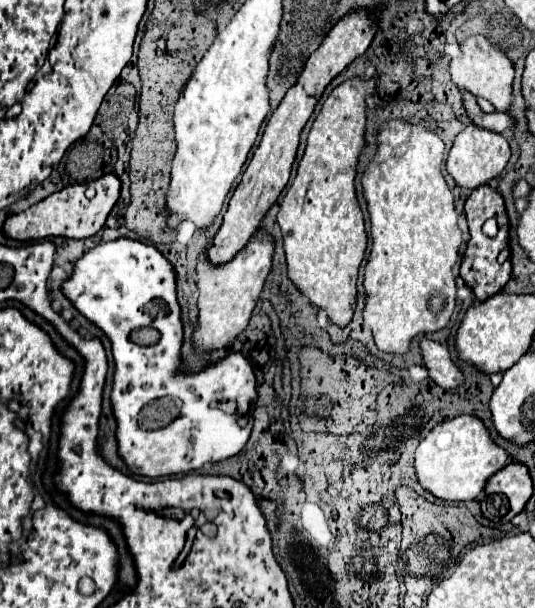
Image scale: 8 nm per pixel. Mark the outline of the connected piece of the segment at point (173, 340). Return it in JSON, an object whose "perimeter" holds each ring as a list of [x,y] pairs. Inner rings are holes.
{"perimeter":[[[118,238],[106,244],[100,244],[92,250],[88,250],[74,266],[72,276],[62,284],[64,294],[72,300],[72,304],[98,328],[104,330],[104,334],[112,340],[112,354],[116,364],[114,374],[114,390],[112,390],[112,408],[118,422],[116,438],[118,438],[118,452],[126,460],[128,468],[134,474],[140,476],[170,476],[170,474],[186,474],[192,470],[202,468],[208,462],[219,462],[224,456],[238,454],[250,434],[252,424],[240,426],[238,420],[244,420],[250,416],[252,404],[258,400],[258,382],[256,372],[248,358],[242,352],[232,352],[226,358],[208,364],[204,370],[196,374],[184,374],[180,370],[182,358],[182,318],[180,318],[180,304],[176,300],[176,270],[168,262],[168,258],[152,244],[144,244],[140,240],[130,238]],[[136,328],[160,328],[162,338],[156,346],[138,346],[130,340],[130,332]],[[164,398],[164,410],[162,418],[154,418],[152,414],[160,414],[160,410],[150,410],[154,400]],[[236,400],[238,408],[234,414],[226,414],[220,408],[212,406],[218,402]]]}

